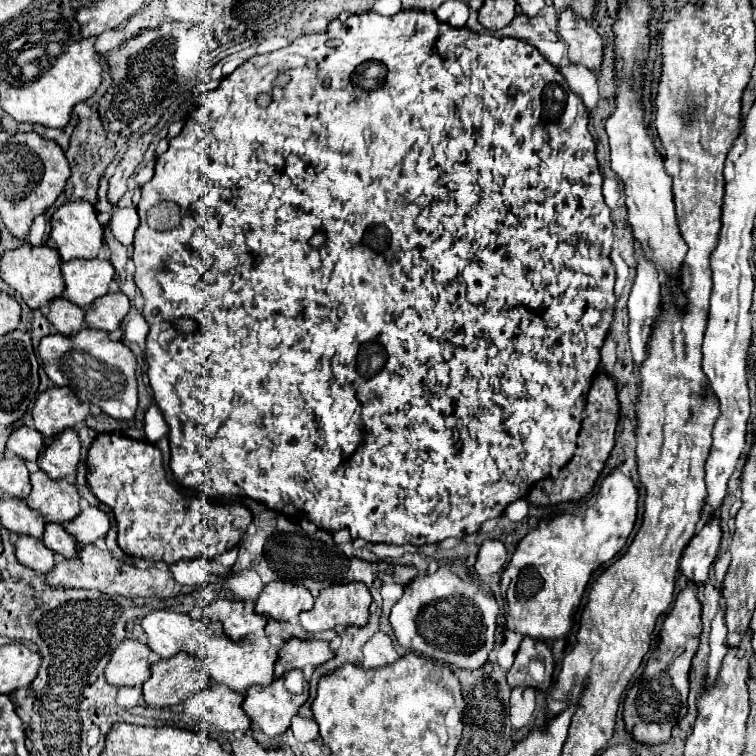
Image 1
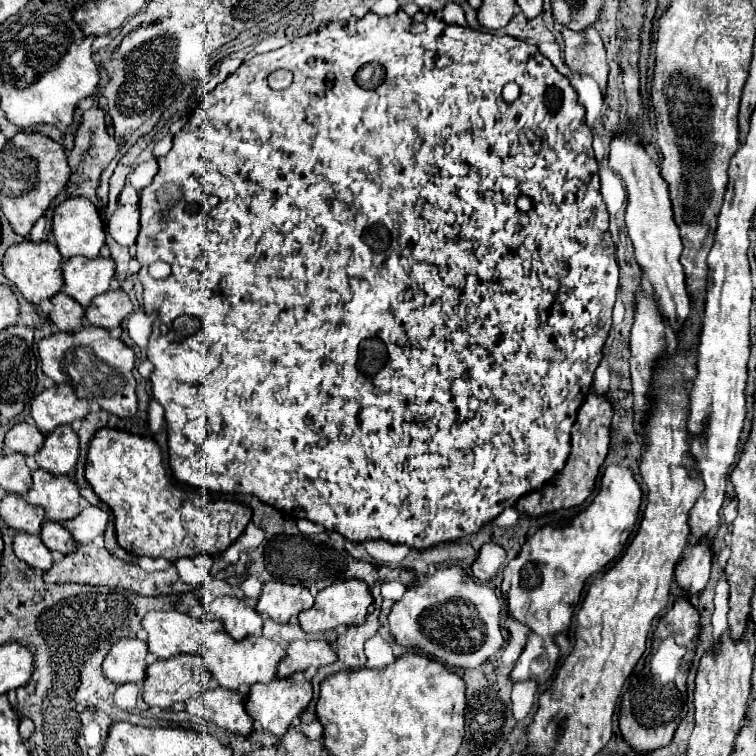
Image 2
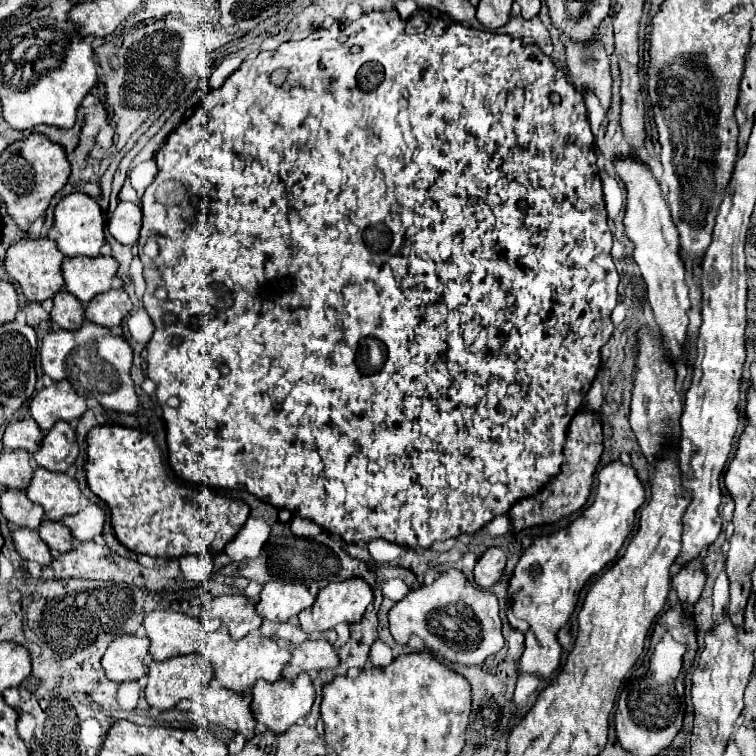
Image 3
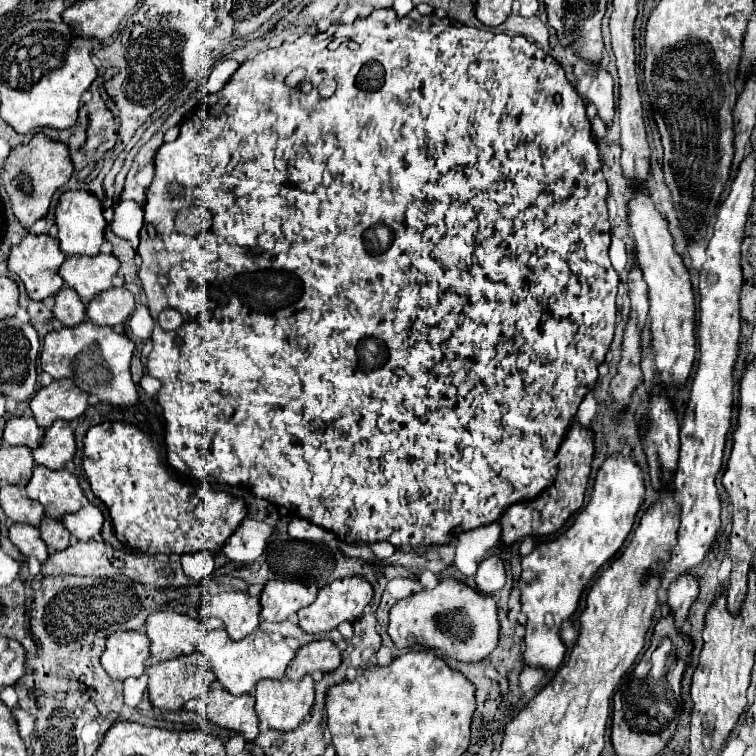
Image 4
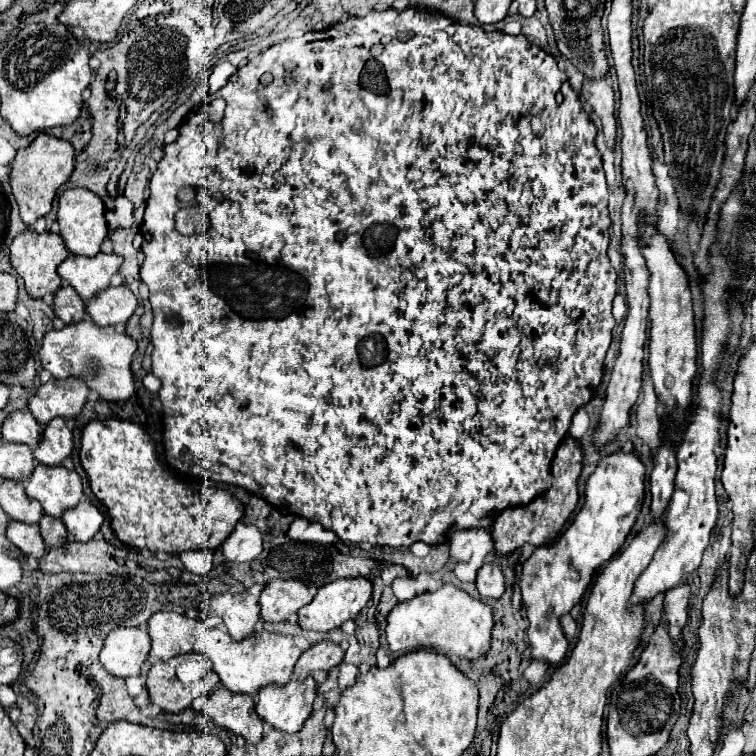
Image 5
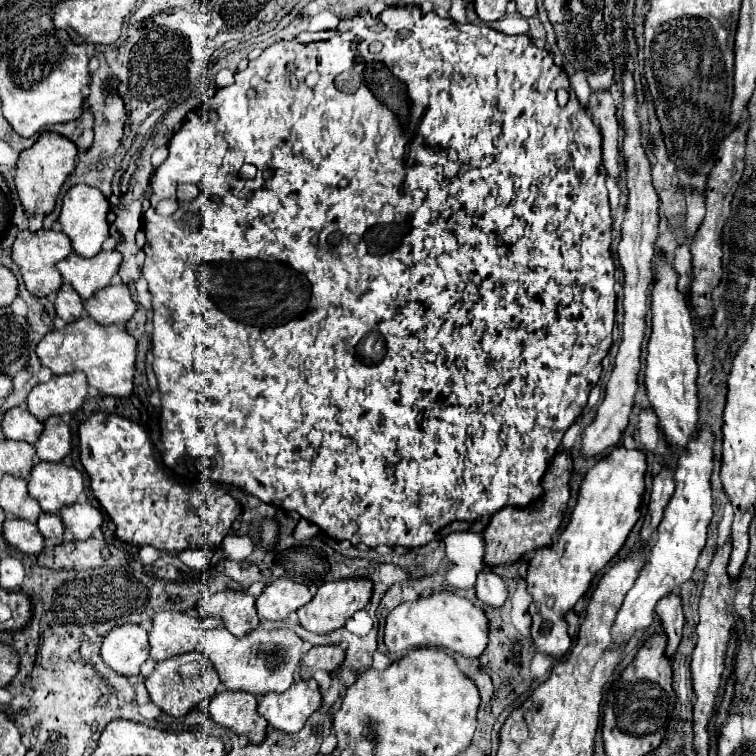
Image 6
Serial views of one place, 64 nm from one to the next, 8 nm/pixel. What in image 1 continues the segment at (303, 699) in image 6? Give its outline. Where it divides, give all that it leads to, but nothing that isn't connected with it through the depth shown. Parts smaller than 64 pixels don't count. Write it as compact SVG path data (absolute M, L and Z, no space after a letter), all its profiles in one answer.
M292 670L292 672L284 674L282 678L274 680L272 684L268 684L268 686L252 686L252 688L248 688L246 698L242 702L242 708L248 714L248 718L260 726L260 730L264 734L278 736L290 726L290 720L298 714L300 706L308 700L308 694L310 692L308 692L306 678L302 676L300 670Z

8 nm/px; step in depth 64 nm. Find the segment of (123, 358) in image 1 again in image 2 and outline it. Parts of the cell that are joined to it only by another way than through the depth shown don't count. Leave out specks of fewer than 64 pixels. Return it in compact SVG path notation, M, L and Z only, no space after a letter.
M84 326L76 334L56 332L42 338L38 352L44 374L56 384L70 384L76 396L88 402L98 402L104 410L120 418L130 418L136 414L136 378L132 374L134 352L122 340L112 338L108 330Z

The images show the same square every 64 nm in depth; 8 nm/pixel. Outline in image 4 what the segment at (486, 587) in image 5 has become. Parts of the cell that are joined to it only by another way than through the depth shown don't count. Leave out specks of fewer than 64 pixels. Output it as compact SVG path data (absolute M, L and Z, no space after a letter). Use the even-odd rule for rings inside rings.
M496 554L484 558L478 564L478 572L476 572L476 586L480 592L484 594L494 594L504 586L506 580L506 572L504 572L504 560ZM450 576L438 582L432 590L416 592L390 608L388 634L398 648L406 648L410 638L416 638L424 648L434 648L444 656L460 662L480 662L498 646L500 620L492 596L484 596L466 582Z

